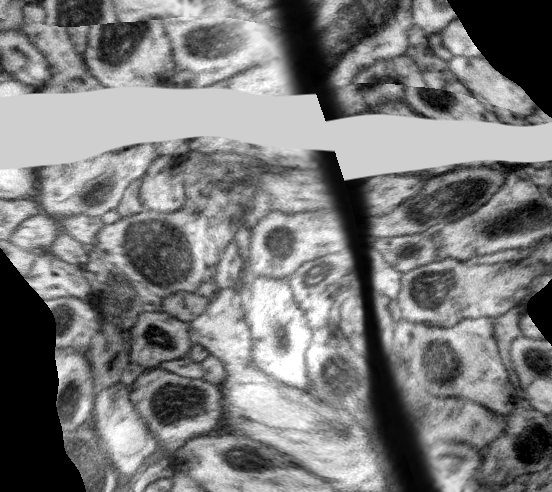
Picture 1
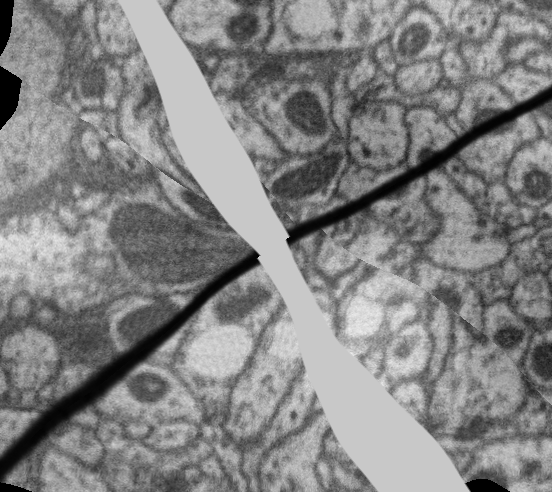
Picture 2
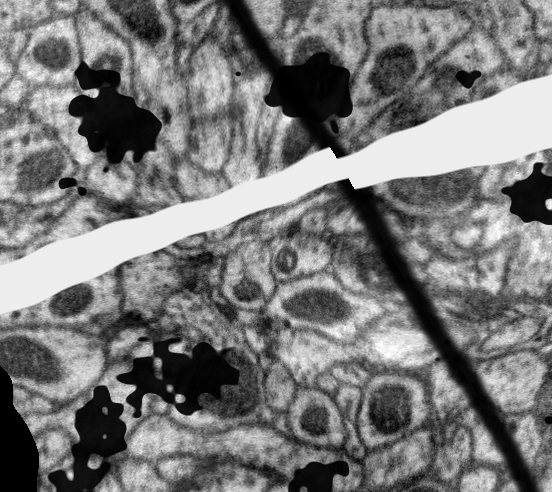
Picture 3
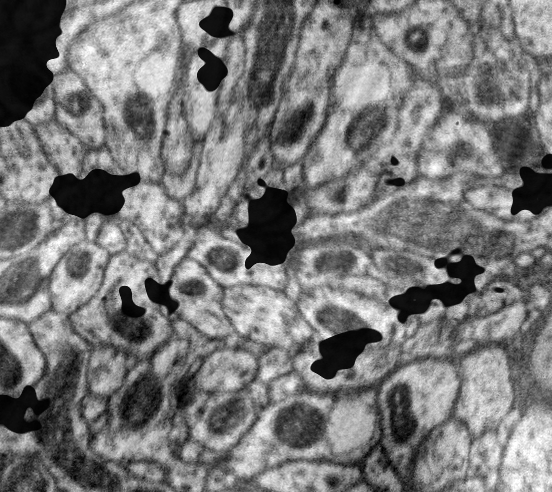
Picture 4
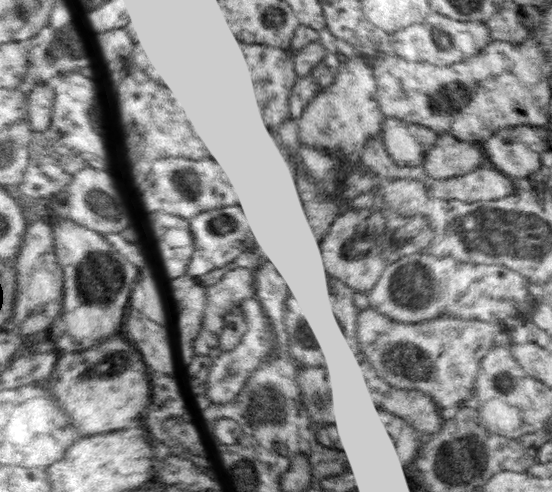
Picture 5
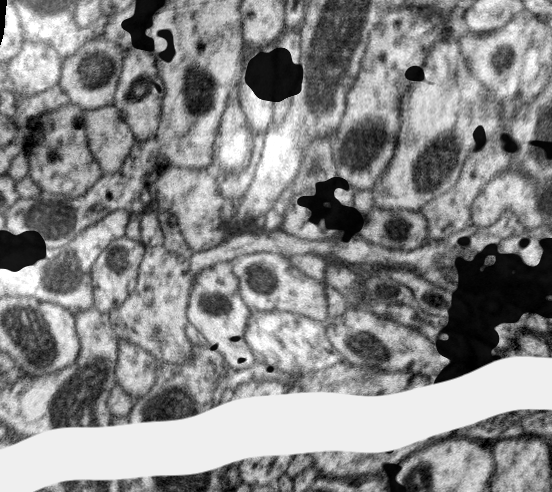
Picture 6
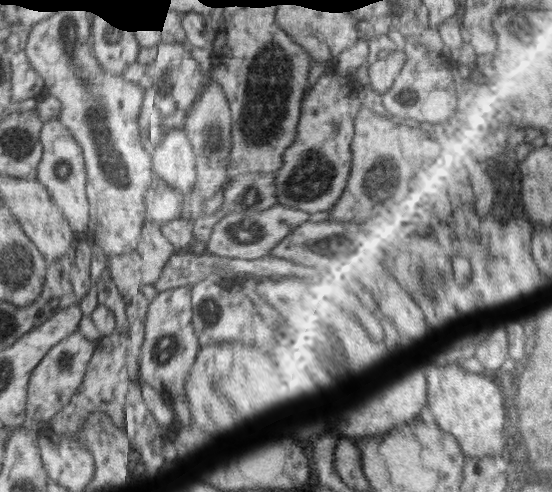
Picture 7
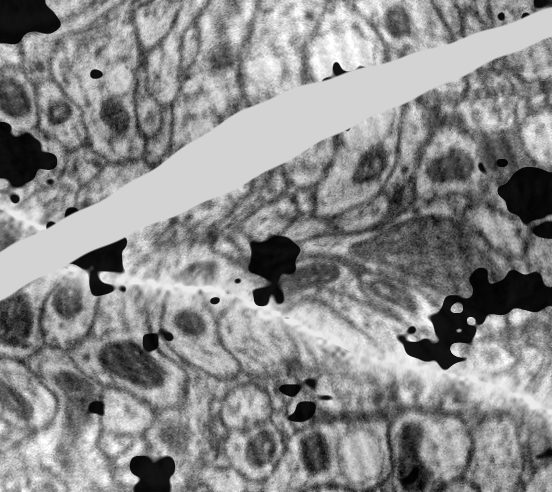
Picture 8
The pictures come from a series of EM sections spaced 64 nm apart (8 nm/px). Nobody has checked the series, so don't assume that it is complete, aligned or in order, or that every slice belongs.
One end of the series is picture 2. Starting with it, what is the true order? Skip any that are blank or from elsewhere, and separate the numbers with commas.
2, 8, 4, 6, 5, 7, 1, 3

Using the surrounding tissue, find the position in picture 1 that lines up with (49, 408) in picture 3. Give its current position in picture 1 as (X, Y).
(75, 56)

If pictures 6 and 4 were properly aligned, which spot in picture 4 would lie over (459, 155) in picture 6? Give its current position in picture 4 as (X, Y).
(398, 111)

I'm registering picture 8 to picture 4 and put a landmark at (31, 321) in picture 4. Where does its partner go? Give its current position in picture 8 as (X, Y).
(31, 359)

